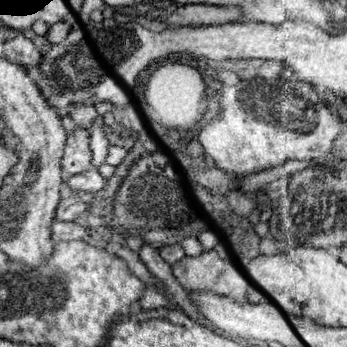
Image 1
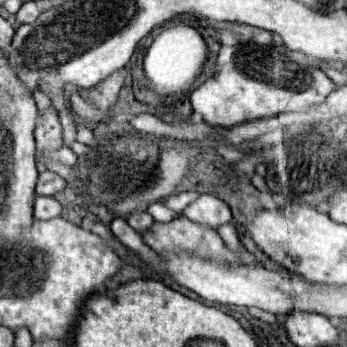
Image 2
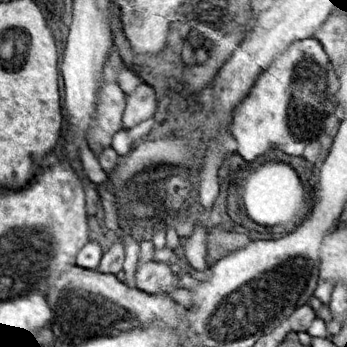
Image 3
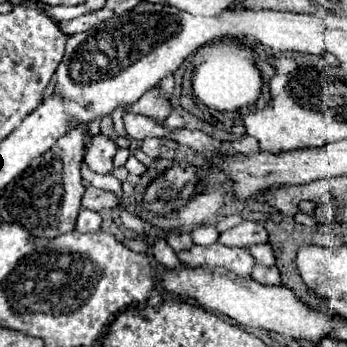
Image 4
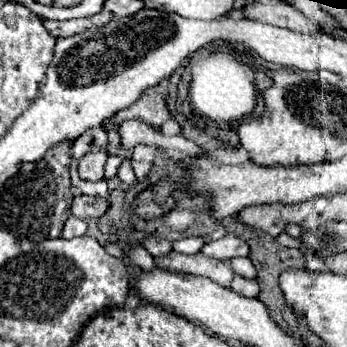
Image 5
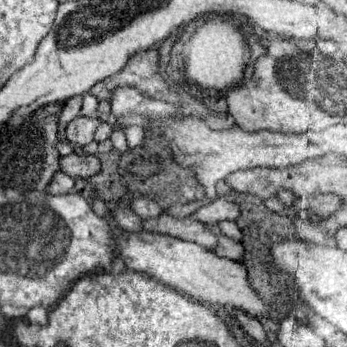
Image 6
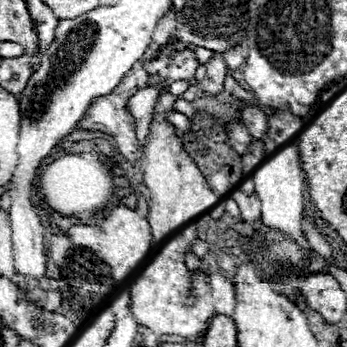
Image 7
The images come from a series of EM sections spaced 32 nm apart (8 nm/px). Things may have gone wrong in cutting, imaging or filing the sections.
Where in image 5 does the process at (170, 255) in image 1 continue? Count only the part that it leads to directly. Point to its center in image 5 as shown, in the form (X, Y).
(156, 246)

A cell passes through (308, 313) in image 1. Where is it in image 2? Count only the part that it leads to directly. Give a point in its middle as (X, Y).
(304, 241)

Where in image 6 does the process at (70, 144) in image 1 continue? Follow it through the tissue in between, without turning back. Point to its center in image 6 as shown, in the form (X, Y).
(81, 132)

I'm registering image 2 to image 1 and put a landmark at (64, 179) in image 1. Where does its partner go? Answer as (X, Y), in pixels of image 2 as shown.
(38, 150)

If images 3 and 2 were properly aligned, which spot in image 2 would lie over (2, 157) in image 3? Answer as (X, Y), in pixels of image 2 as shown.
(100, 328)

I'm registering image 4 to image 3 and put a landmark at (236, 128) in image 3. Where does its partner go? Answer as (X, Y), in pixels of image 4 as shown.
(266, 146)

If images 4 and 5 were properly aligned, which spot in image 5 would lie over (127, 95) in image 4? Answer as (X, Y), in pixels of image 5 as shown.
(123, 100)

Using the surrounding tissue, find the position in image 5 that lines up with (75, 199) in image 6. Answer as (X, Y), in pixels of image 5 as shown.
(87, 241)

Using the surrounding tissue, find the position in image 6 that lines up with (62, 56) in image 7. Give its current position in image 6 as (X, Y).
(93, 14)

